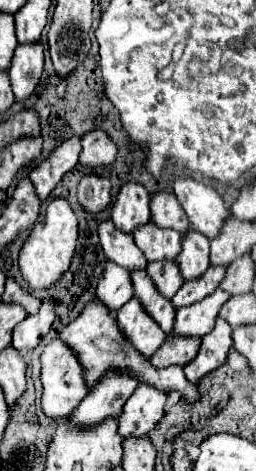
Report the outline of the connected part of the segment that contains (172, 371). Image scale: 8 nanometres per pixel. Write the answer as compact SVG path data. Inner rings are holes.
M93 298L91 302L87 302L85 308L81 310L81 314L75 320L71 320L59 336L61 336L61 340L65 340L65 344L69 344L73 348L73 352L77 354L77 358L85 366L85 378L91 388L93 388L93 384L97 384L97 380L103 376L105 370L119 368L119 370L133 370L139 382L145 380L165 392L179 390L181 396L187 398L189 402L199 400L197 386L193 388L193 384L189 380L185 380L181 366L167 366L167 368L153 366L151 360L147 360L141 352L137 352L137 348L133 348L133 344L129 344L129 340L119 330L115 316L111 316L109 308L99 298Z

